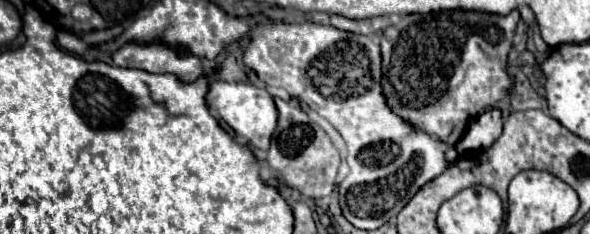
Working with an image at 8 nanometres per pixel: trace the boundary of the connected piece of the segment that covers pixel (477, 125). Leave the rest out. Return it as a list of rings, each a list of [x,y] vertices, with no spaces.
[[[491,107],[483,111],[479,117],[475,117],[475,121],[467,129],[467,135],[463,135],[463,139],[455,145],[455,149],[459,151],[459,155],[477,149],[487,149],[501,135],[501,129],[503,129],[501,111]]]

